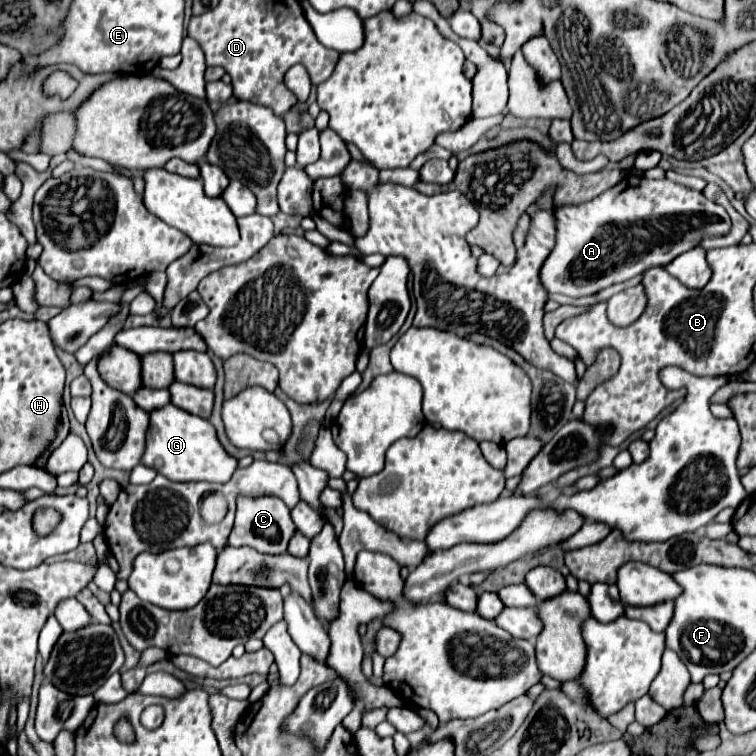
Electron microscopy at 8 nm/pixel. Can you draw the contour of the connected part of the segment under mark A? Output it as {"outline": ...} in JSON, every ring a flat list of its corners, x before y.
{"outline":[[626,175,618,185,604,191,596,199,582,205,566,205,556,209,556,247,540,269,540,277,548,293,570,297,594,295,614,283,632,279,650,267,666,265,678,255,694,249,704,239,722,237,730,231,730,217,724,207,708,201,700,191,686,189,668,179,652,181,638,175]]}

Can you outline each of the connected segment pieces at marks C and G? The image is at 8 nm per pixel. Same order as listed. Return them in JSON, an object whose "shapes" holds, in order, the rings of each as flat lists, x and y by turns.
{"shapes":[[[240,497,238,499,238,511,236,511,236,523,230,533,228,545,232,547,242,547,248,545,260,553,270,553,270,555,282,555,288,549,290,539,296,535,296,525,290,519,290,509,282,499,278,497,260,497,260,499,248,499]],[[166,405,150,413,150,429,146,435,146,451,142,463,146,467,156,469,170,481,208,481,208,483,226,483,234,473,234,469,238,467,238,459,226,453,210,421,190,415,174,405]]]}

